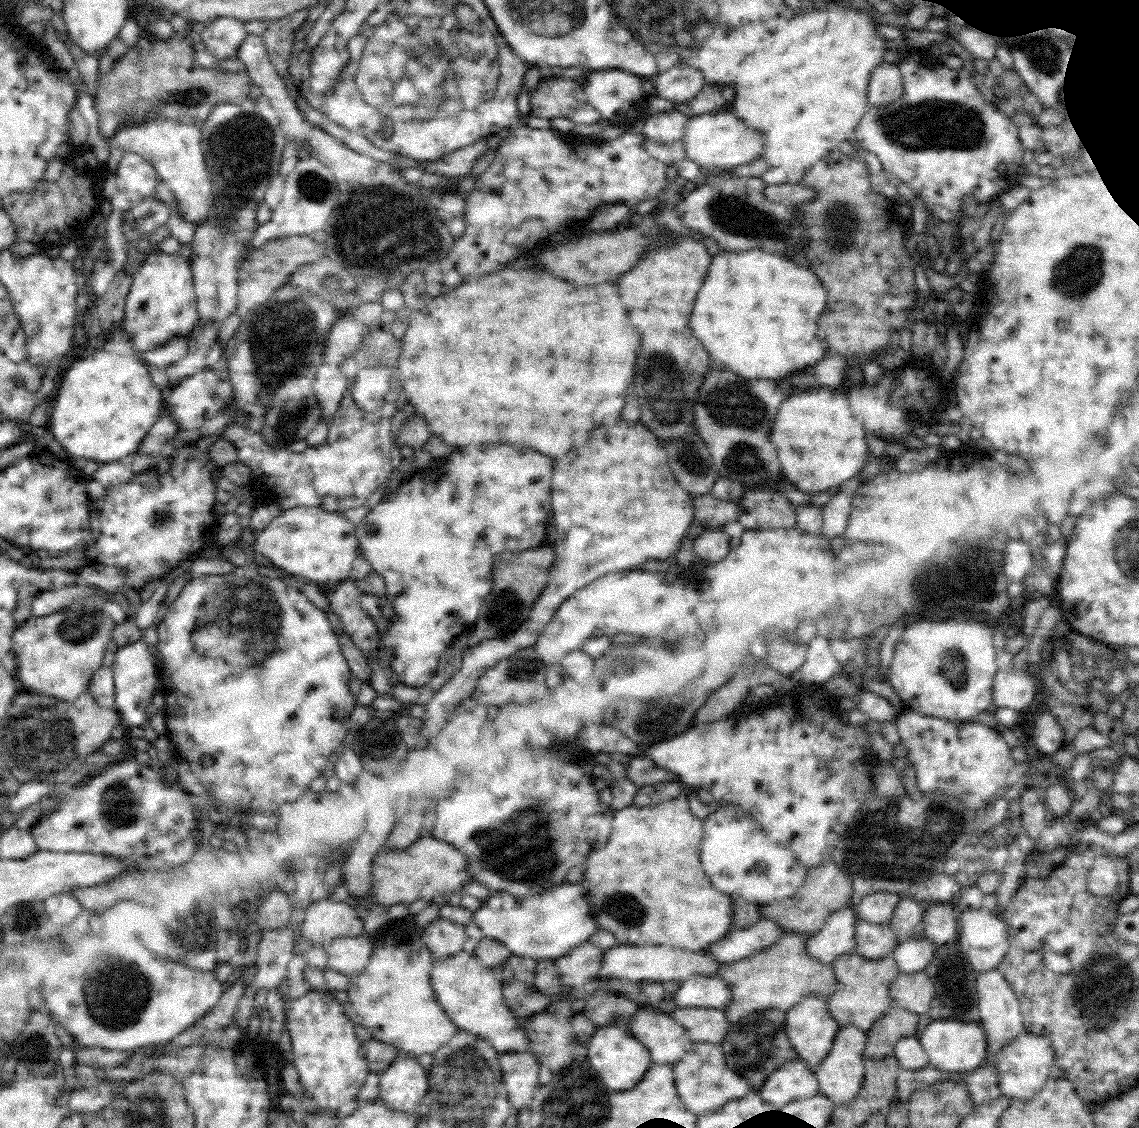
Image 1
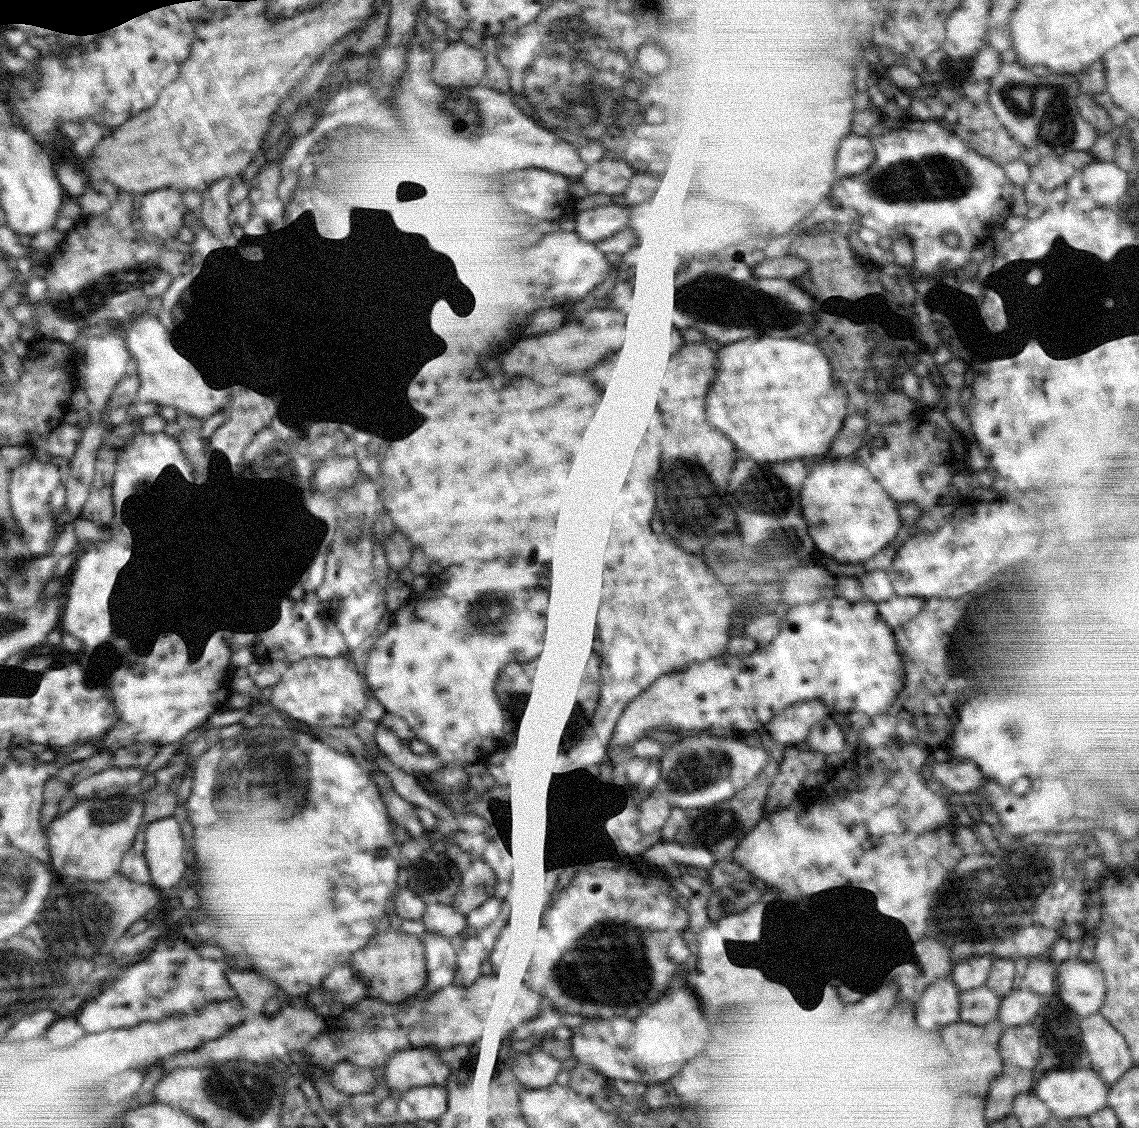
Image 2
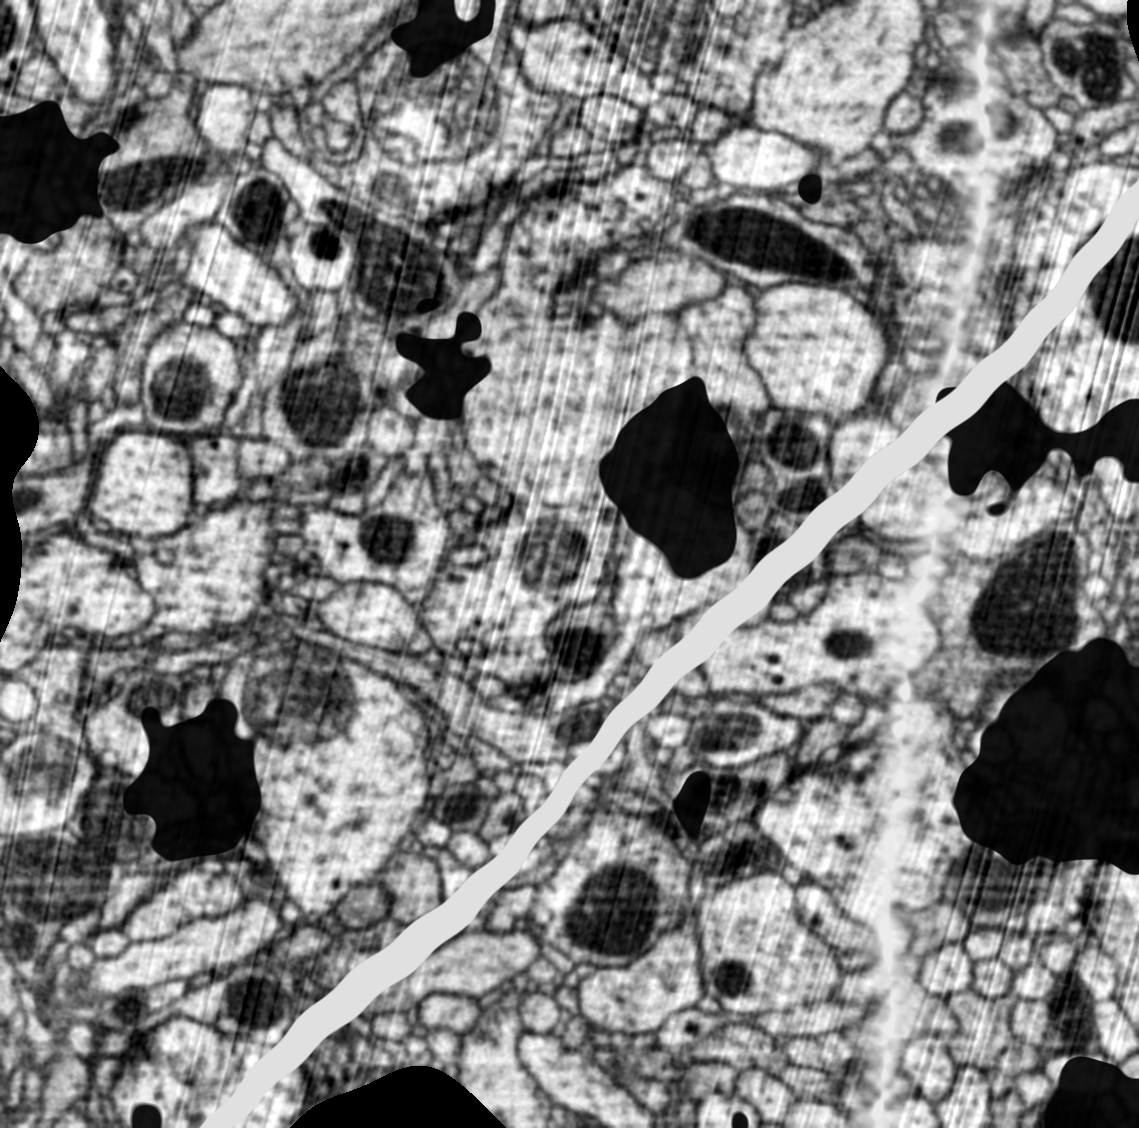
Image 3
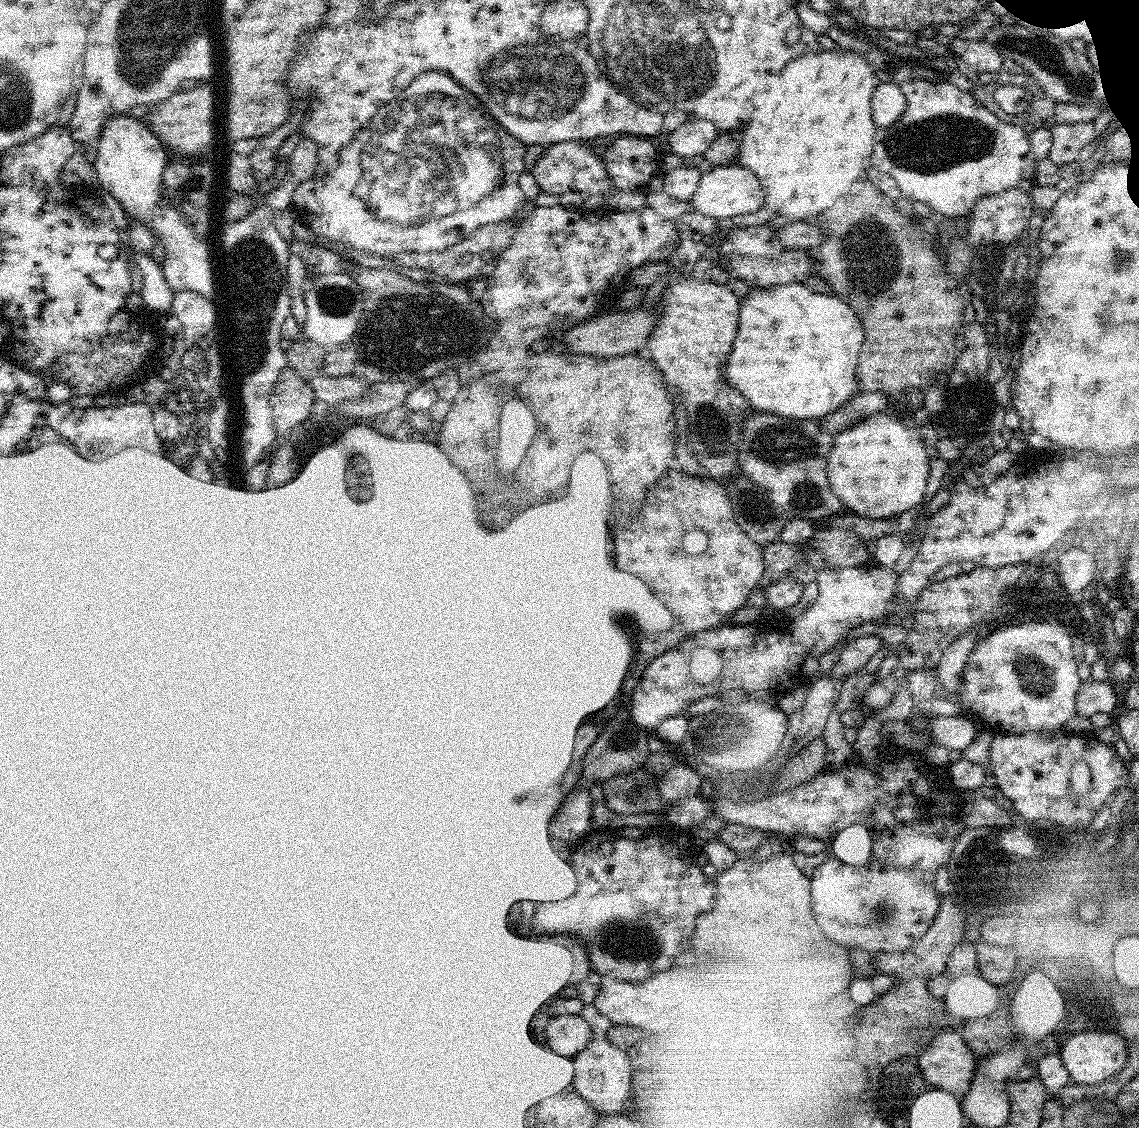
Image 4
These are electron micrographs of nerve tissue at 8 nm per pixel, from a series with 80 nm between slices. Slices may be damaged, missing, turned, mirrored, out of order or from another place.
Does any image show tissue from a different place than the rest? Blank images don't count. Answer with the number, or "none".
none

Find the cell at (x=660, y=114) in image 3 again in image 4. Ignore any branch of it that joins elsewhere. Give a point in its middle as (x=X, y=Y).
(x=696, y=137)

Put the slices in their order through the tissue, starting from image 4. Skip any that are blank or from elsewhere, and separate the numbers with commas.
4, 1, 2, 3

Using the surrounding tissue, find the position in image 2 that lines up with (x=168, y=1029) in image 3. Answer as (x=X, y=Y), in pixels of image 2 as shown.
(x=133, y=1113)

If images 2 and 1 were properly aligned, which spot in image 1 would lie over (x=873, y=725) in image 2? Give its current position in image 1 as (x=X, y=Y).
(x=824, y=646)

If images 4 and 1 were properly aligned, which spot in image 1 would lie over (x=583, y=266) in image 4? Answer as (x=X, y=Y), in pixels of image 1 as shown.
(x=561, y=194)

